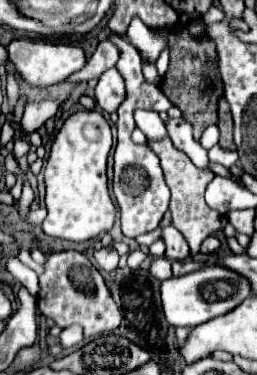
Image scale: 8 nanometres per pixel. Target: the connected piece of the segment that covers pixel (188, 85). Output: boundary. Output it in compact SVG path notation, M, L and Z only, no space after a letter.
M179 27L167 37L171 49L171 63L167 75L161 81L161 91L167 99L183 111L183 117L193 125L195 139L201 137L205 127L217 123L217 99L221 95L221 81L209 73L217 71L215 63L215 43L211 39L195 41L185 27Z

